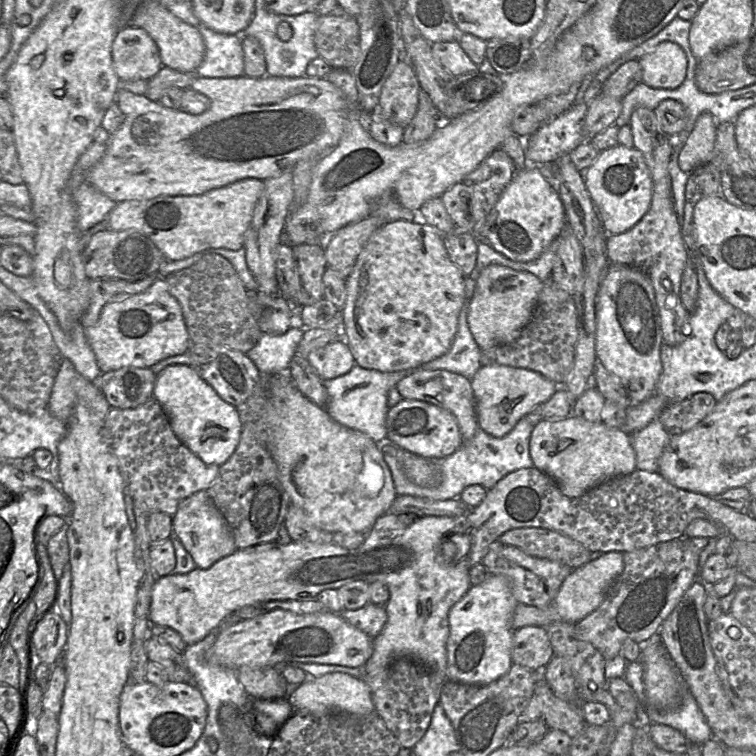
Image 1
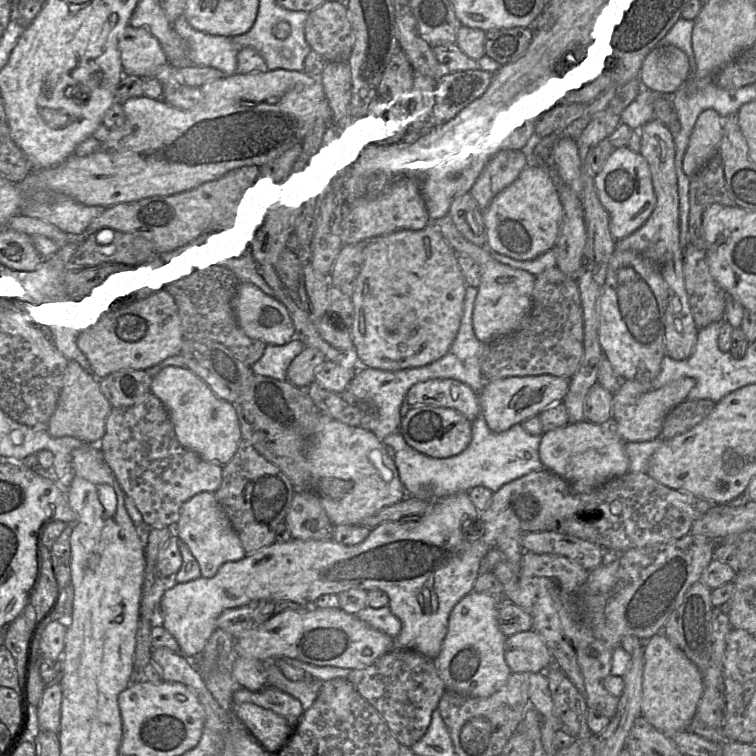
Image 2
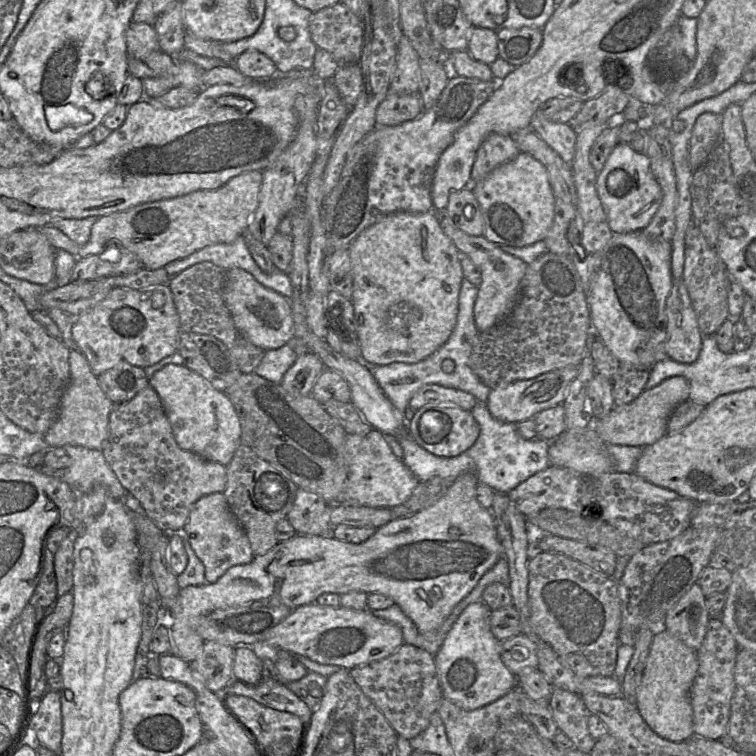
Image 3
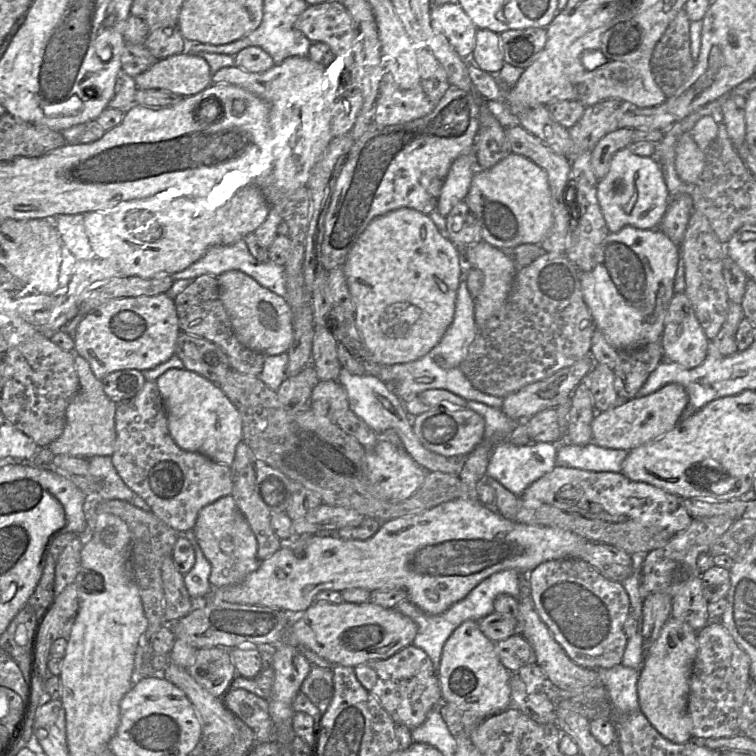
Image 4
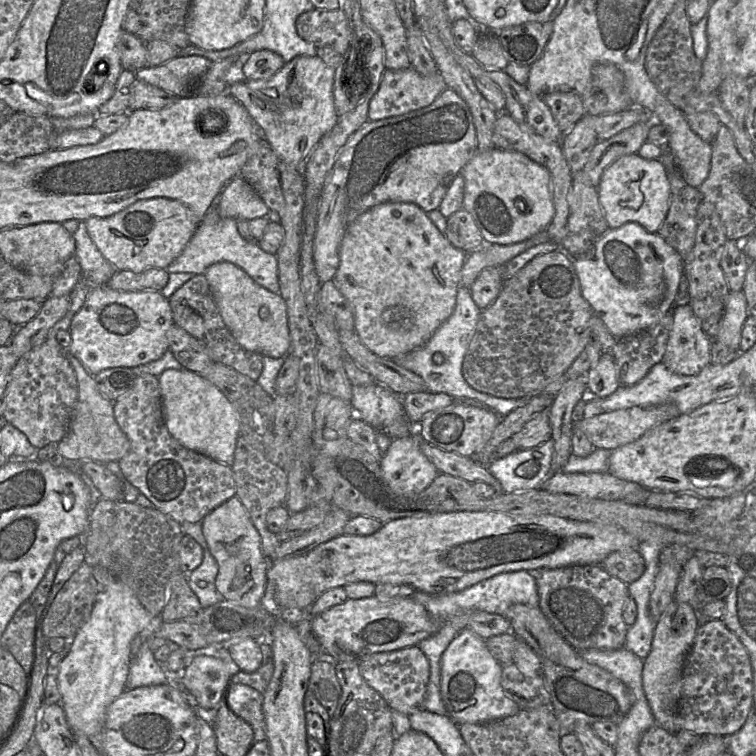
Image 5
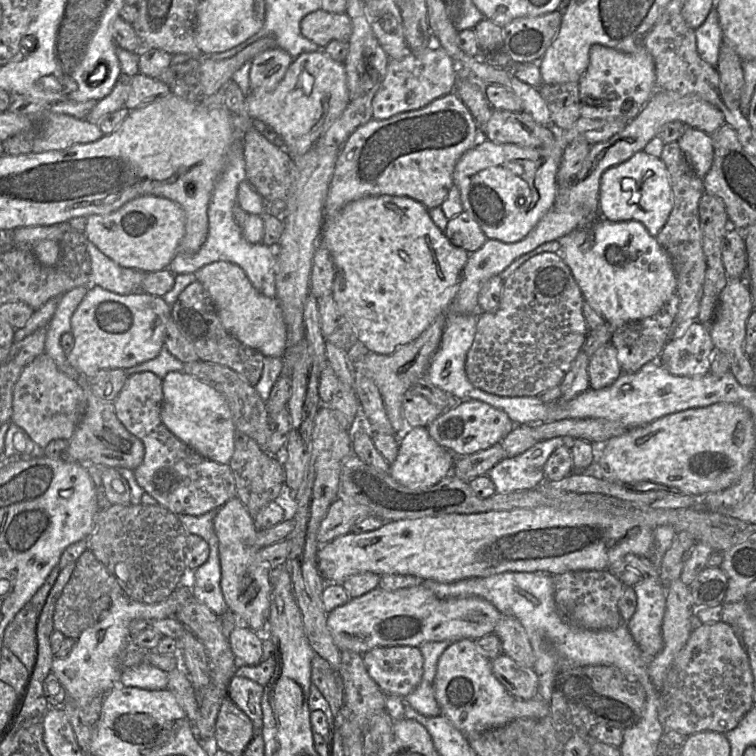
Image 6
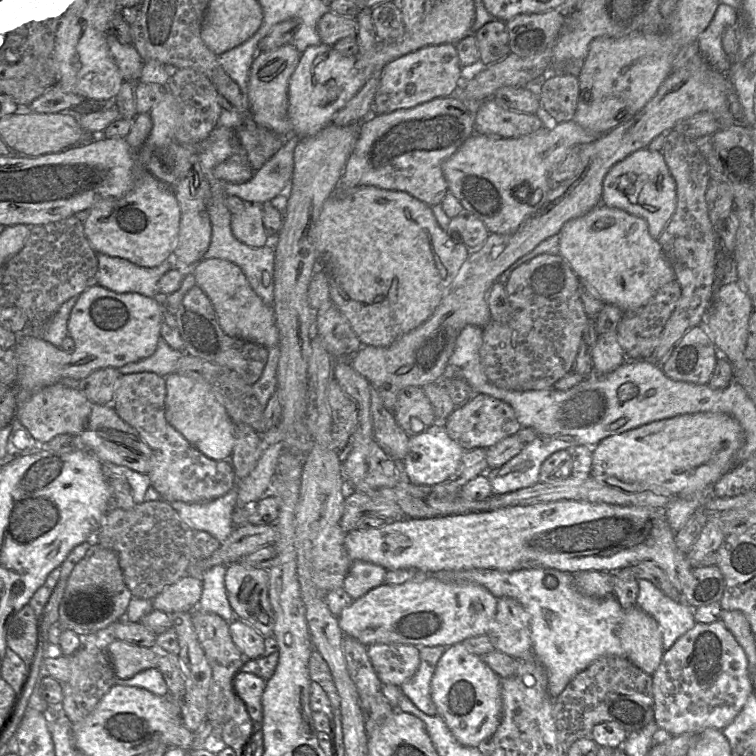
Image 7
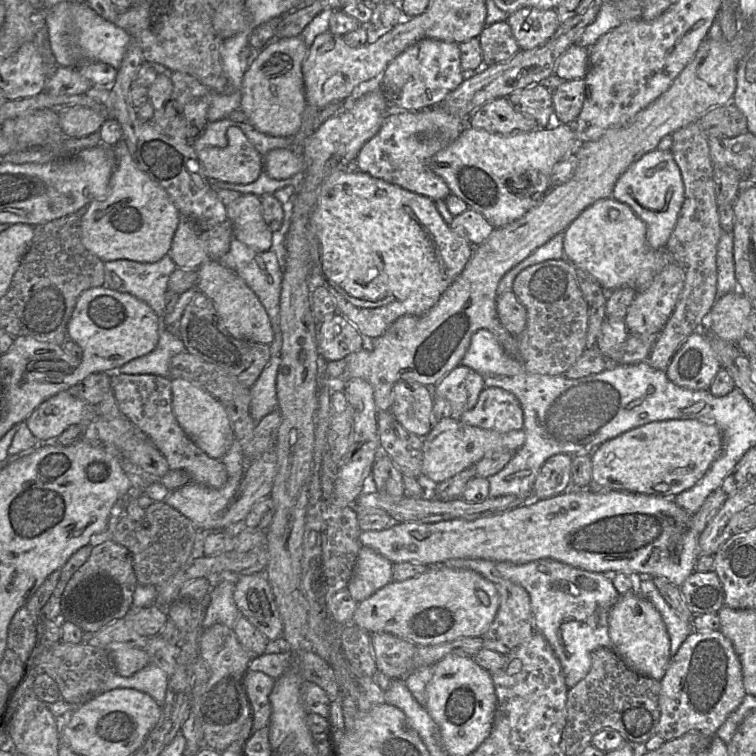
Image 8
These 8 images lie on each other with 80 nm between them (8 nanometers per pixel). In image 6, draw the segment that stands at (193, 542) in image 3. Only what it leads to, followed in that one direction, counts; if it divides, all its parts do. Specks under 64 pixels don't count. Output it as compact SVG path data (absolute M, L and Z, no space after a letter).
M234 497L221 506L213 521L219 542L221 566L220 586L228 608L236 613L252 631L263 631L270 610L270 569L260 558L256 547L257 528L241 501Z

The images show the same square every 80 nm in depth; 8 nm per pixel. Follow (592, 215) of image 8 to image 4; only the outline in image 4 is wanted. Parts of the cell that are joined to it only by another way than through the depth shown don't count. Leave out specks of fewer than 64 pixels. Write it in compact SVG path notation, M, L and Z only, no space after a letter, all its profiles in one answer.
M625 226L619 232L609 233L596 251L593 267L586 272L579 272L579 278L582 287L583 299L588 306L596 329L600 330L605 336L608 343L616 350L628 350L643 347L649 343L660 341L664 331L664 321L668 312L668 307L672 297L674 296L674 282L681 257L680 246L674 244L659 229L641 230L633 226Z

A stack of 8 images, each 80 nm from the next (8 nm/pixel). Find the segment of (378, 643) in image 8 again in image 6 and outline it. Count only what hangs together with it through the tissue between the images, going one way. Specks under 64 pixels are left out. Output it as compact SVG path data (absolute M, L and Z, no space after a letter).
M375 647L363 654L371 678L386 695L405 698L420 684L424 658L419 647Z

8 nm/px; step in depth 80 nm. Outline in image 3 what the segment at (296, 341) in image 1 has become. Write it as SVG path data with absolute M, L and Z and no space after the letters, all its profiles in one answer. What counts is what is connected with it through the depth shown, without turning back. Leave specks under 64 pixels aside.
M288 344L278 349L267 350L253 373L273 383L281 384L286 371L297 357L296 352Z

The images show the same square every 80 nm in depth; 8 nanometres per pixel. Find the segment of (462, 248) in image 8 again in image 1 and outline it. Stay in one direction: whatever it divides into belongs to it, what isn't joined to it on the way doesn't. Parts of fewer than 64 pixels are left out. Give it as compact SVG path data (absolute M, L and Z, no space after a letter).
M421 219L415 221L398 220L386 222L368 240L362 249L352 273L346 279L346 303L342 310L343 338L350 347L356 364L360 367L380 372L414 371L417 368L446 354L455 338L460 312L466 302L466 277L456 264L453 263L447 252L444 236L432 225Z

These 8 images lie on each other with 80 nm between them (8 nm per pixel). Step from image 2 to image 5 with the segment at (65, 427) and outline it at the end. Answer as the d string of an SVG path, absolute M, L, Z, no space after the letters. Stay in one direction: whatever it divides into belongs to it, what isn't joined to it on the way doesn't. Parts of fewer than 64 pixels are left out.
M69 352L67 354L76 373L78 401L73 410L69 430L58 443L58 452L63 458L73 461L94 461L102 464L118 462L128 453L130 442L115 420L114 403L99 392L94 376L85 370L80 360Z

